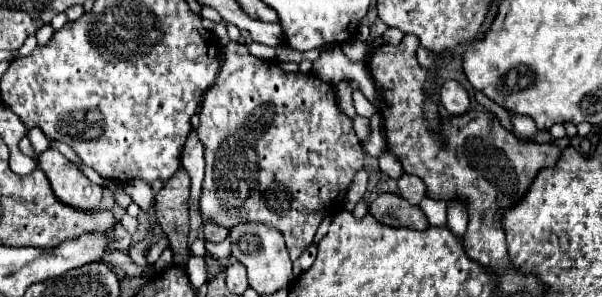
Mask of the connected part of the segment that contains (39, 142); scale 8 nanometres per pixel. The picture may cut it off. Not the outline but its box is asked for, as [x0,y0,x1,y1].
[27,127,49,153]

